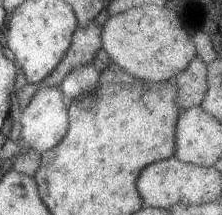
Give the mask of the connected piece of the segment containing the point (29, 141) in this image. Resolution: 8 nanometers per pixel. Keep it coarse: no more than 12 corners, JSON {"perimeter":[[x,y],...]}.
{"perimeter":[[38,88],[19,115],[20,144],[38,153],[66,135],[59,88]]}

